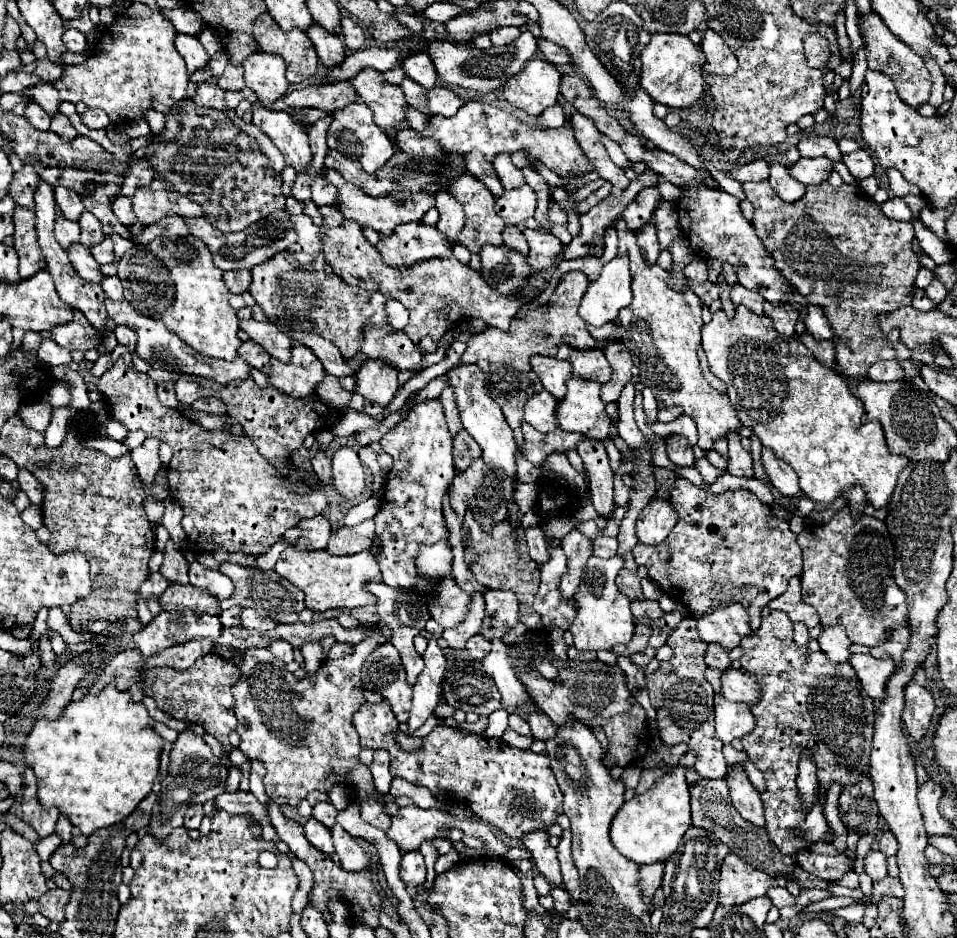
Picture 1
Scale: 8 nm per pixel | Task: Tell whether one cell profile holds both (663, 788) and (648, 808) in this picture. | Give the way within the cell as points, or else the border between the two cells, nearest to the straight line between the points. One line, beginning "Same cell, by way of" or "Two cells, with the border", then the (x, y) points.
Same cell, by way of (654, 798)

